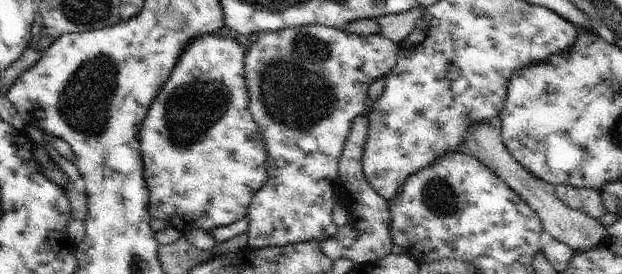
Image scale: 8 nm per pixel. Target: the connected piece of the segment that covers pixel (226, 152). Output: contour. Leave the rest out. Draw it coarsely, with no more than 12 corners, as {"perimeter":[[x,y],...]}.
{"perimeter":[[248,49],[182,52],[141,123],[151,217],[246,217],[268,151]]}

